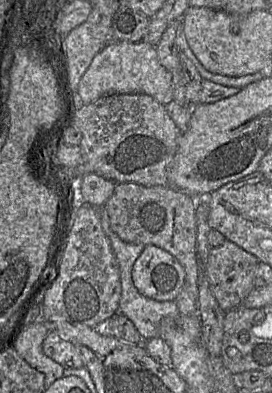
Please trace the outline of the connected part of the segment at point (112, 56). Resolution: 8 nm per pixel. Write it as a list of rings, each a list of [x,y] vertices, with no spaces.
[[[111,41],[93,58],[90,66],[82,76],[77,95],[84,104],[113,94],[146,94],[157,102],[166,105],[174,100],[172,75],[158,59],[155,46],[140,41]]]

